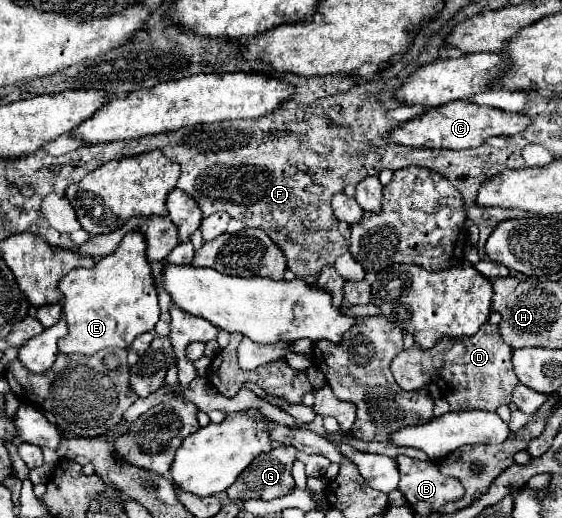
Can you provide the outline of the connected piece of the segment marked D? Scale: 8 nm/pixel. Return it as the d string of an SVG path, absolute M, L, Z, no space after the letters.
M484 323L476 335L462 337L456 343L444 337L428 351L418 349L418 345L400 351L392 361L392 371L396 383L404 391L420 389L430 381L450 389L456 395L446 397L450 403L450 411L466 411L466 409L496 411L498 405L510 403L510 391L518 385L518 377L514 375L510 357L512 349L506 347L506 343L502 343L498 327Z

